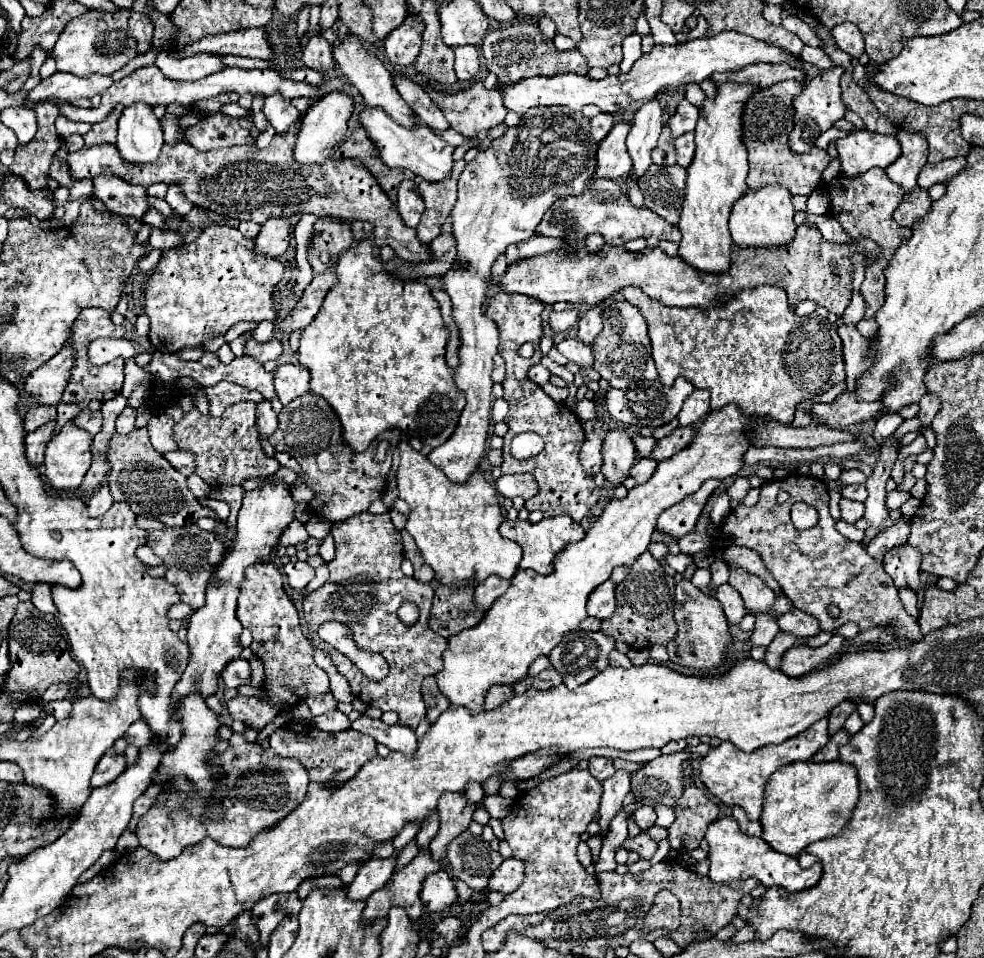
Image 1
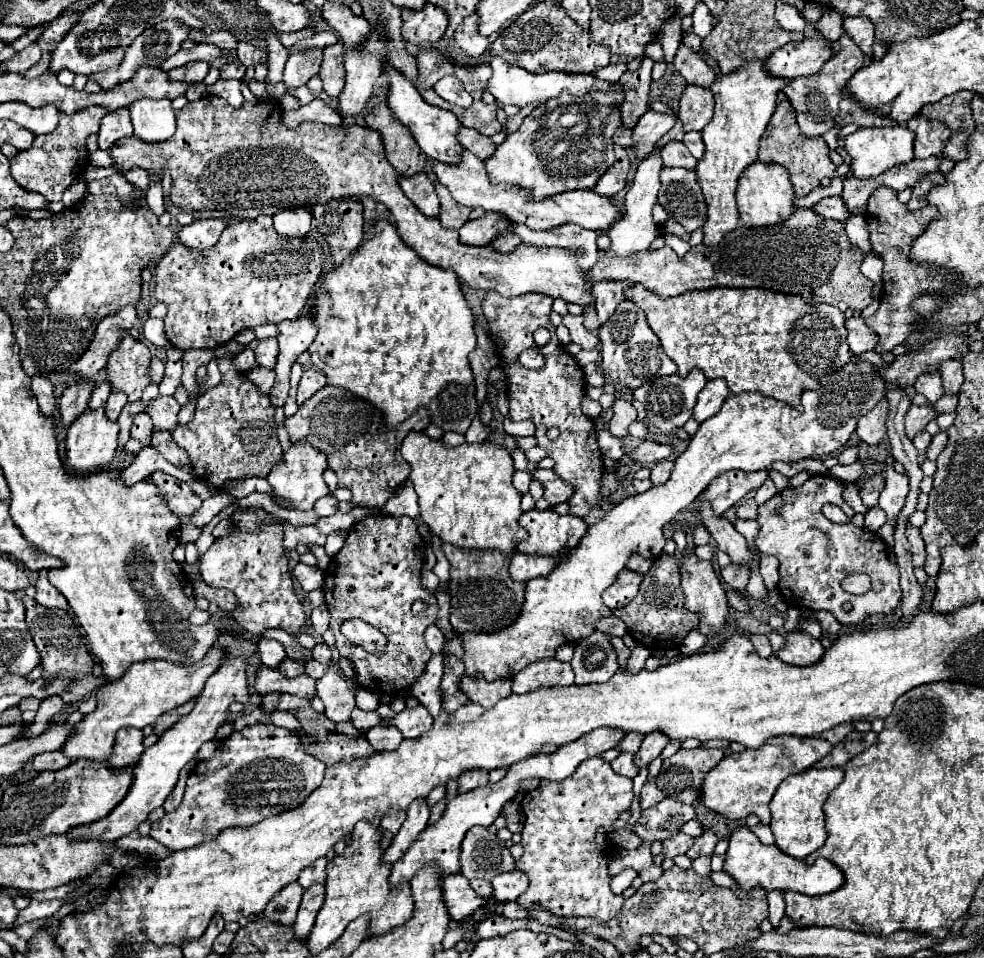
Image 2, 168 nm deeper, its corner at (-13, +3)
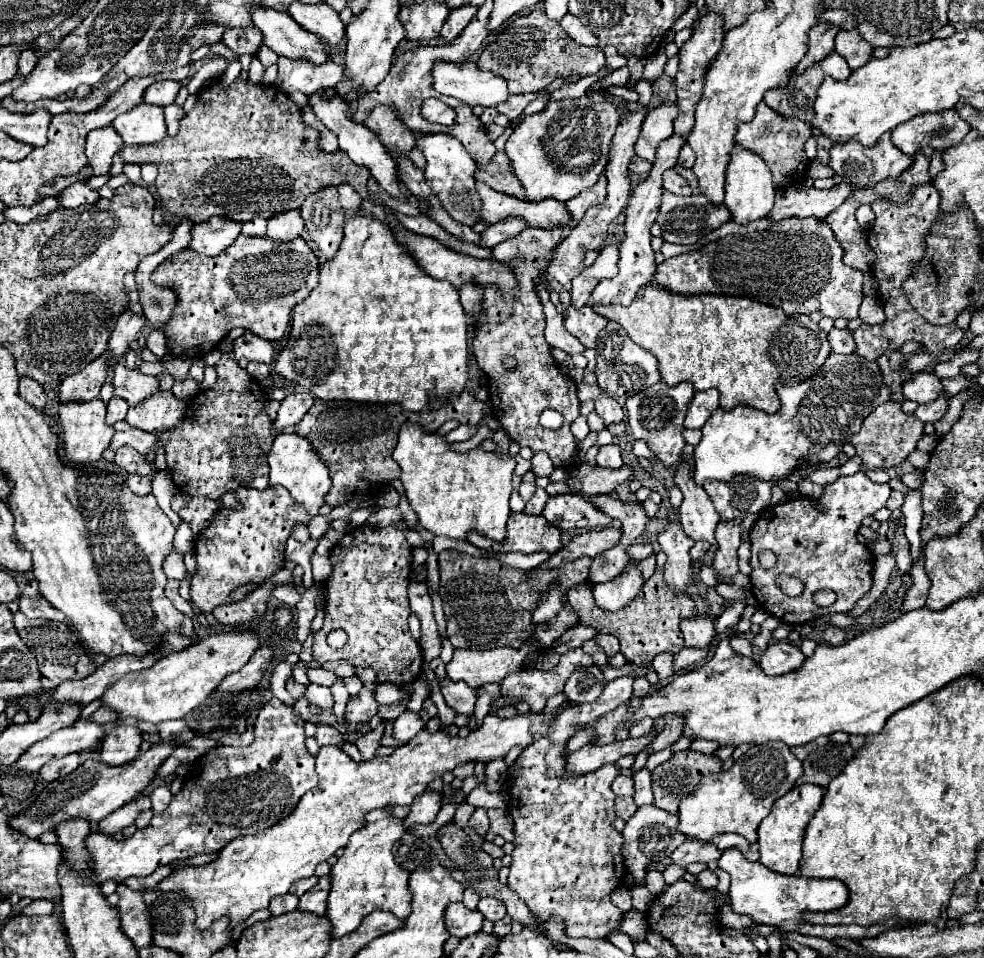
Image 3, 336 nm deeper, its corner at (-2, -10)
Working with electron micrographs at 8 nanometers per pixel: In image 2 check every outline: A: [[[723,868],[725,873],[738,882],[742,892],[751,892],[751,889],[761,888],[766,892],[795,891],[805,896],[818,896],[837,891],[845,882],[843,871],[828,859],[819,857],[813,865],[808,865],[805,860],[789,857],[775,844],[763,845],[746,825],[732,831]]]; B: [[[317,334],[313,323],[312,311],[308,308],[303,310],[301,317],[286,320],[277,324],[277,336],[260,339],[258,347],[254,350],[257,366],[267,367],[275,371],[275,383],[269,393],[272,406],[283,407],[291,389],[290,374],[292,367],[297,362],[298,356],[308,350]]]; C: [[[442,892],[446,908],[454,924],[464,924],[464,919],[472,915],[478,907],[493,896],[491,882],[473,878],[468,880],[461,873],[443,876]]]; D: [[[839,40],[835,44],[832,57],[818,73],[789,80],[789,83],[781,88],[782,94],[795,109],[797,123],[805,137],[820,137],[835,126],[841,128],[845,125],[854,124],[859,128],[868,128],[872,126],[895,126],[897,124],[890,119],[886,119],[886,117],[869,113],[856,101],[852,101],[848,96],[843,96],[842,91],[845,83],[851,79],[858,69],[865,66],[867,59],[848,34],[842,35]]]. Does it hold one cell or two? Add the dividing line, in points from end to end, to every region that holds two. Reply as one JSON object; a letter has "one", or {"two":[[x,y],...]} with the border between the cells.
{"A":"one","B":{"two":[[275,337],[278,354],[273,370]]},"C":{"two":[[470,880],[469,885],[471,888],[480,896],[488,899]]},"D":{"two":[[843,96],[838,103],[838,113],[834,120],[835,125]]}}

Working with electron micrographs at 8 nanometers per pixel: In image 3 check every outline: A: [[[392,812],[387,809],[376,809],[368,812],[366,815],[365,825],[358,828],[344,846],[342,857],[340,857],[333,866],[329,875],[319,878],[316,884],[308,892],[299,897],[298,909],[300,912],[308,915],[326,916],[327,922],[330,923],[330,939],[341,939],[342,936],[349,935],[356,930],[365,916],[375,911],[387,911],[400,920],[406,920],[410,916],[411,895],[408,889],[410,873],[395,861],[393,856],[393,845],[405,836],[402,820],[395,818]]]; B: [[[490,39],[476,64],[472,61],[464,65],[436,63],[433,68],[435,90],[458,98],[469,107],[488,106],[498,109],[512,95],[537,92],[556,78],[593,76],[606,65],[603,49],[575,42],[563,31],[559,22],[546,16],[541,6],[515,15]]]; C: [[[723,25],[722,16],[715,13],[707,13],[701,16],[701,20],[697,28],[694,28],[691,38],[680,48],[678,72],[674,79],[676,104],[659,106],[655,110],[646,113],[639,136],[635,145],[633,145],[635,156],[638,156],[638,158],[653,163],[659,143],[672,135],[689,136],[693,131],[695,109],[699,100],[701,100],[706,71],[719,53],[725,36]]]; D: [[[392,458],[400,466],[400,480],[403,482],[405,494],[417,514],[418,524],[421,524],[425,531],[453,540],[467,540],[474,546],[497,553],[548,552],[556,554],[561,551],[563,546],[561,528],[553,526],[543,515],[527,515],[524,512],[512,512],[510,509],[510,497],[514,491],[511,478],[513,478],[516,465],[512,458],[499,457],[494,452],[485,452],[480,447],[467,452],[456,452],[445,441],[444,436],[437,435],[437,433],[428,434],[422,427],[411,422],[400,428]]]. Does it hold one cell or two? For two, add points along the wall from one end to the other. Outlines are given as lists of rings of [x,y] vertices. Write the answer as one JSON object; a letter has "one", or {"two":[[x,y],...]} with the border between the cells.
{"A":{"two":[[328,876],[329,889],[325,897],[325,914]]},"B":{"two":[[475,64],[483,70],[492,71],[499,75],[507,83],[507,88],[511,95]]},"C":{"two":[[676,104],[677,114],[673,121],[674,134]]},"D":{"two":[[512,513],[506,521],[506,535],[502,541],[477,532],[472,532],[468,540]]}}

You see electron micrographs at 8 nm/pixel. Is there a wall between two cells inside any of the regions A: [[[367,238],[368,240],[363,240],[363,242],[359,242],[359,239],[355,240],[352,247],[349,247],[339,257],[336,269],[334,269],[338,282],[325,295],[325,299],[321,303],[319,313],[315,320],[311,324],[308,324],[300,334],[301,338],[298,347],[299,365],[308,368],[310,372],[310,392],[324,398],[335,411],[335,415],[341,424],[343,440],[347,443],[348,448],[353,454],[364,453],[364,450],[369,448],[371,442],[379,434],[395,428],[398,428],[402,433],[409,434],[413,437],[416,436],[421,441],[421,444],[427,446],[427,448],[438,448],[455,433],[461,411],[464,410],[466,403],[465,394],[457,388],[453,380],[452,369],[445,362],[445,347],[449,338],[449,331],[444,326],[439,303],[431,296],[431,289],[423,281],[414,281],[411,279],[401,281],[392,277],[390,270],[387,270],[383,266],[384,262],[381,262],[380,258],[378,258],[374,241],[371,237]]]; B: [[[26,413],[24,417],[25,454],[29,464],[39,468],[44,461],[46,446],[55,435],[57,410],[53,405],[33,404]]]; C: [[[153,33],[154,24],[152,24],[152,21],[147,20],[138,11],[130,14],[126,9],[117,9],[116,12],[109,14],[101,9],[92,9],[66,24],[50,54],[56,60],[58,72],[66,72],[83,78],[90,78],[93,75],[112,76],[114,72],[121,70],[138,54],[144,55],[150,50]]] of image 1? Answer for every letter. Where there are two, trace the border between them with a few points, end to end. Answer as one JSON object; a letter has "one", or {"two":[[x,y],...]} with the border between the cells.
{"A":"one","B":{"two":[[55,421],[47,421],[39,428],[26,433]]},"C":{"two":[[129,13],[127,19],[128,31],[135,41],[138,53]]}}

